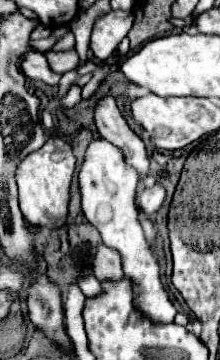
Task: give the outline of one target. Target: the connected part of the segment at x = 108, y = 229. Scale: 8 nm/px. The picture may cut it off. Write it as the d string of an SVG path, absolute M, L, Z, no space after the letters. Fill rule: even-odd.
M96 138L90 142L84 162L78 170L78 188L82 196L84 216L92 226L98 228L102 242L110 248L116 248L122 256L124 276L136 284L136 308L150 316L154 322L172 322L176 308L170 302L166 290L160 284L160 270L150 252L150 246L144 238L142 226L138 222L138 210L134 208L134 192L138 186L138 172L126 162L118 146L106 146L108 140Z

